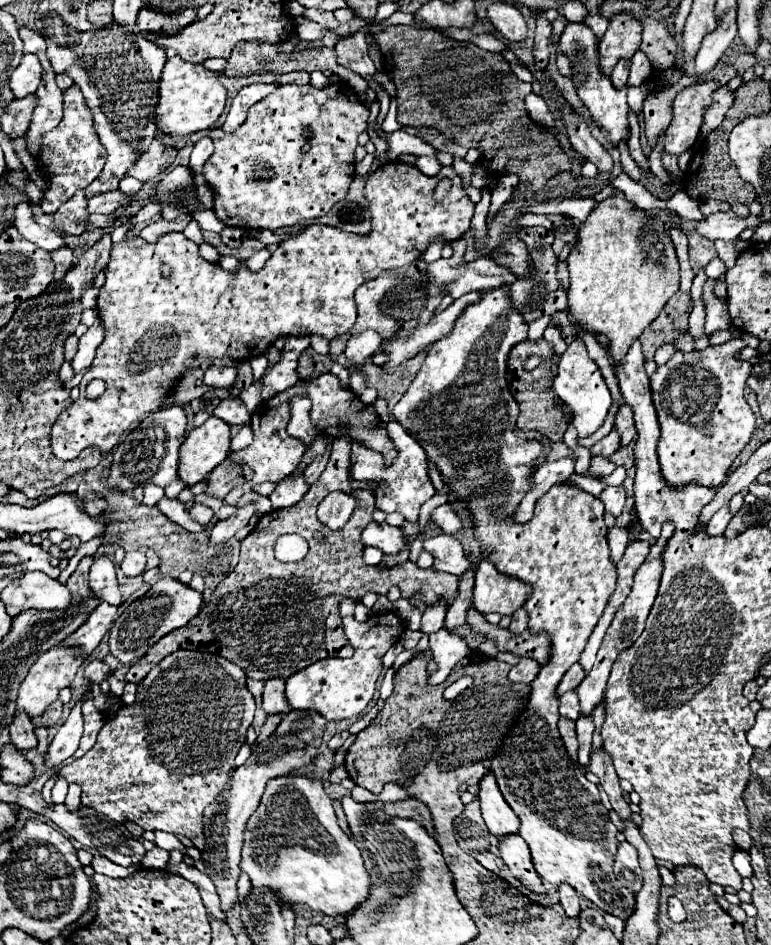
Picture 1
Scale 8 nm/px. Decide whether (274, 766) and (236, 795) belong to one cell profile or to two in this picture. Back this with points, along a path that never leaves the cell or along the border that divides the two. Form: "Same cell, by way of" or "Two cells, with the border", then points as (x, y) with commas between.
Same cell, by way of (251, 776)

